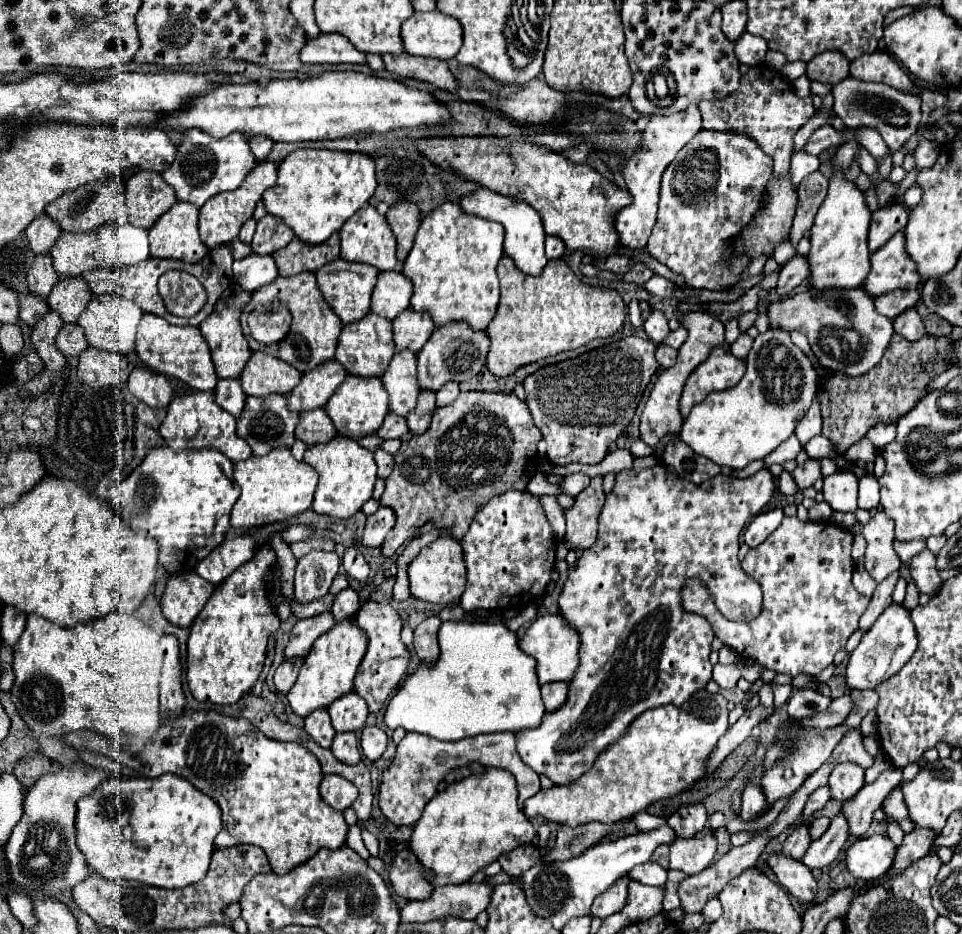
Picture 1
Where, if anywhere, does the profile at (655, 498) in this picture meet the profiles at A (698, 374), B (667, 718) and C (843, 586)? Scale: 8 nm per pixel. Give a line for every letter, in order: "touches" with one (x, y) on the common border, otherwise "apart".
A: apart
B: touches (625, 732)
C: touches (715, 605)

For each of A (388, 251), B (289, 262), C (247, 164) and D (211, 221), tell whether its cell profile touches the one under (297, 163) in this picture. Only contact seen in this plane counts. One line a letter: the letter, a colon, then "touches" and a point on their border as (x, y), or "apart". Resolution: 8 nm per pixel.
A: touches (352, 214)
B: touches (315, 244)
C: apart
D: touches (275, 181)

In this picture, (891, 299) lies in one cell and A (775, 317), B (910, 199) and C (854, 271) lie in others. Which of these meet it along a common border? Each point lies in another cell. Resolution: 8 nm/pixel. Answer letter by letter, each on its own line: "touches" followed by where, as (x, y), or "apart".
A: touches (879, 312)
B: apart
C: apart

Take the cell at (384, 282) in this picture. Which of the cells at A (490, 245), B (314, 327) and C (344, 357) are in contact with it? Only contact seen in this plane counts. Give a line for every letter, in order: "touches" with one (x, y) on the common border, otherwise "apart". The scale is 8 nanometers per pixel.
A: touches (412, 285)
B: apart
C: touches (380, 315)

